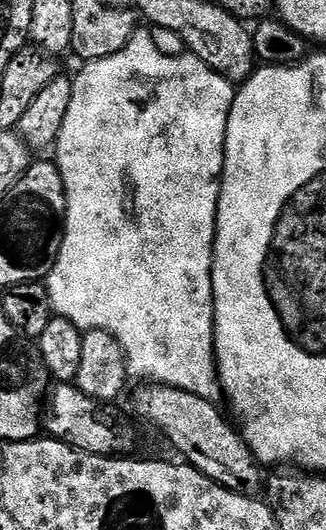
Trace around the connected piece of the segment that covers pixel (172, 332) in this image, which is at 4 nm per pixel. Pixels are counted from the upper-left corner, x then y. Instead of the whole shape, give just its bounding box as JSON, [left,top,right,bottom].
[46,30,237,400]

